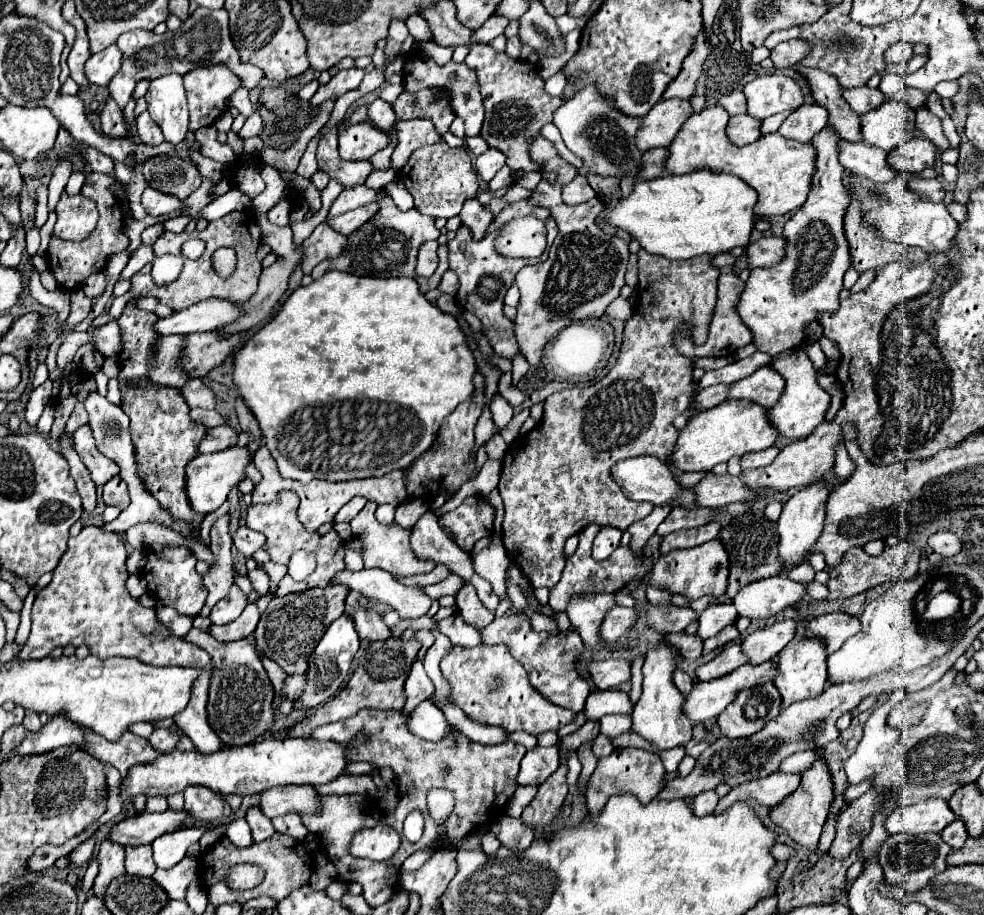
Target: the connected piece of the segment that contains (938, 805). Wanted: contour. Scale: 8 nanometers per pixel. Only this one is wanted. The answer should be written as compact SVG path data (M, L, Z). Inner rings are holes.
M930 798L916 804L900 804L896 806L884 822L884 830L888 834L926 834L926 832L942 832L944 826L954 820L954 812L944 800Z

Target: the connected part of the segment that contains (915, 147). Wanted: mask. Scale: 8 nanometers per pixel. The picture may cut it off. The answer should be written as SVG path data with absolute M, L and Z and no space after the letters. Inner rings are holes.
M912 138L888 154L888 164L894 166L896 172L908 176L932 168L934 158L936 158L936 146L930 140Z

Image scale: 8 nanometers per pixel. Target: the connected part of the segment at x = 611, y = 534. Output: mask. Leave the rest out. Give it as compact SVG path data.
M612 526L600 528L600 532L598 532L598 536L594 538L594 544L592 544L592 558L594 560L608 558L618 548L620 536L622 536L622 530L618 530L618 528L612 528Z

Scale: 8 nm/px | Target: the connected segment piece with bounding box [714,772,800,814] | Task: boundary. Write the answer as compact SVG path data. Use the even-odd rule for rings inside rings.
M774 772L760 780L750 780L746 784L734 786L724 798L720 798L714 814L724 812L734 802L748 802L748 800L772 808L778 802L782 802L788 794L792 794L798 788L798 784L800 784L798 774L784 774L784 772Z

